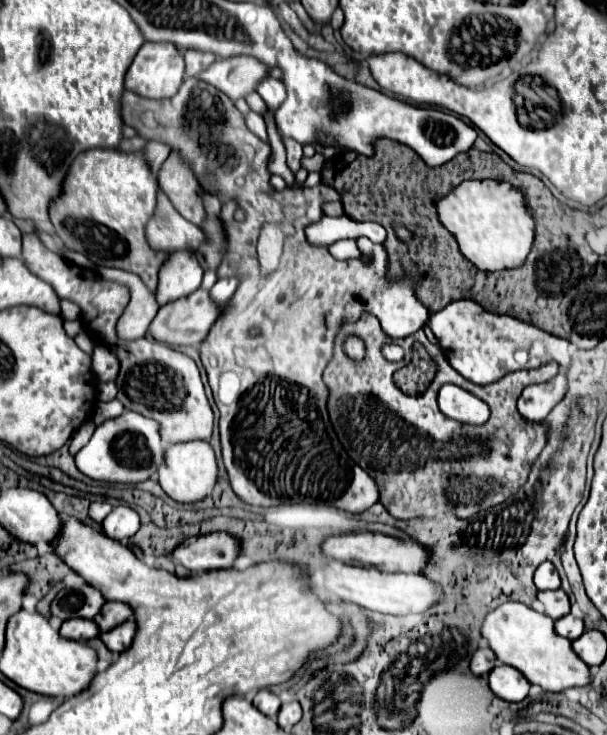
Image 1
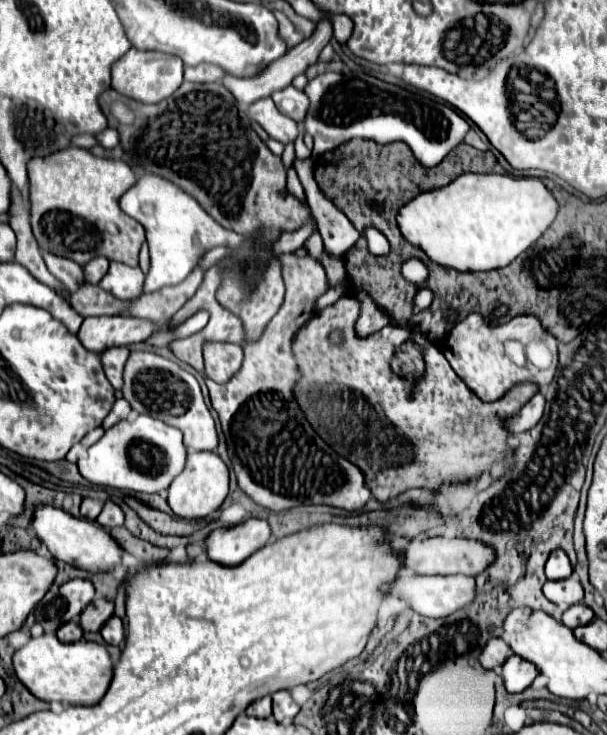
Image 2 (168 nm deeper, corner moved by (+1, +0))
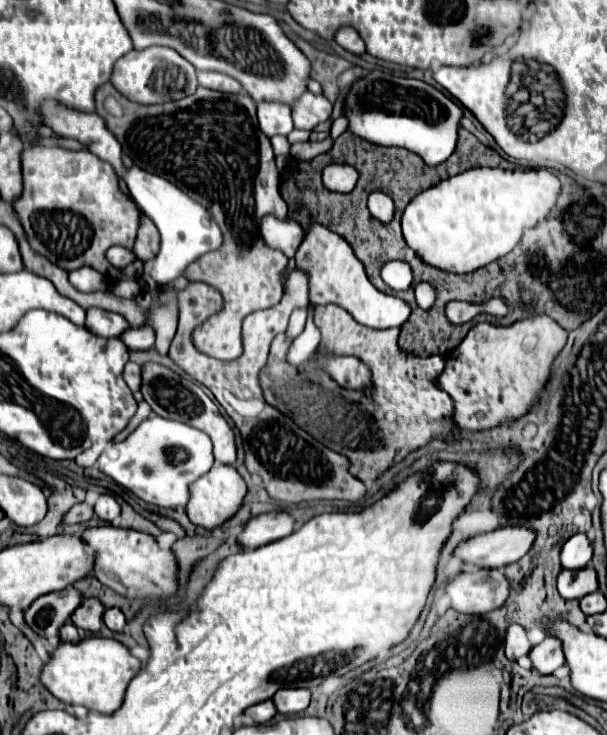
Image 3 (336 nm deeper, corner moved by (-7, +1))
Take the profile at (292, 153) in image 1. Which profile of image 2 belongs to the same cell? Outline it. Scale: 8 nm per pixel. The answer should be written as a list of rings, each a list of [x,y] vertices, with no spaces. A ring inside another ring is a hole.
[[[272,98],[254,102],[248,110],[248,116],[250,116],[250,120],[258,122],[270,134],[270,138],[274,138],[282,144],[288,144],[288,142],[296,140],[296,136],[298,136],[298,124],[292,122],[288,116],[280,114],[276,104],[272,102]]]

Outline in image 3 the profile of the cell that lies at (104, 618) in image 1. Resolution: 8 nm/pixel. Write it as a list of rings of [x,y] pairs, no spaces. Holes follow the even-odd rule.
[[[90,597],[90,599],[84,599],[84,601],[82,601],[80,609],[74,611],[74,615],[72,615],[70,621],[72,621],[76,627],[80,627],[80,629],[98,633],[100,627],[104,625],[104,621],[102,621],[104,611],[106,611],[106,607],[104,607],[98,599],[92,599],[92,597]]]

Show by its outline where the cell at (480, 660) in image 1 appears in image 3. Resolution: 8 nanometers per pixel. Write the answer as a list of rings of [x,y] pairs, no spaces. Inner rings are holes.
[[[510,625],[506,633],[506,659],[514,661],[530,651],[530,641],[520,625]]]

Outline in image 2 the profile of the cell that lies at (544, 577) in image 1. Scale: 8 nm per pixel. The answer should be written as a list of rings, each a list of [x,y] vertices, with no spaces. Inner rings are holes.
[[[556,548],[548,562],[546,562],[546,576],[548,580],[564,580],[572,574],[572,564],[568,560],[568,556],[562,552],[562,548]]]

